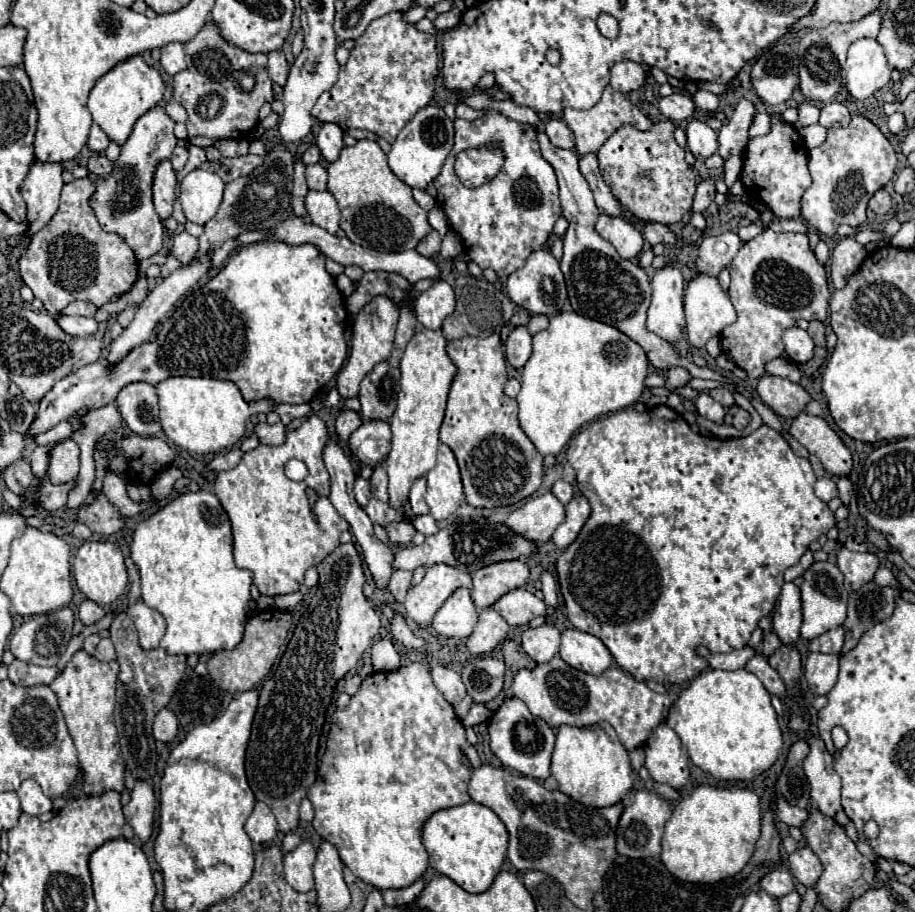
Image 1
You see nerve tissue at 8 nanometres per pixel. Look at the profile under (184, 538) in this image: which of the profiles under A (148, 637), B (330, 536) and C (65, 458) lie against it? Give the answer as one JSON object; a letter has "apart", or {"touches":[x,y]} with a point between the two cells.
{"A":{"touches":[160,613]},"B":{"touches":[232,537]},"C":"apart"}

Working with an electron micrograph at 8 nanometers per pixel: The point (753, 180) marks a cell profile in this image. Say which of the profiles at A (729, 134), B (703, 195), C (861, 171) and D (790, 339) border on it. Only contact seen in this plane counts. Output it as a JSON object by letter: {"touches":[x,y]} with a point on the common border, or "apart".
{"A":{"touches":[745,147]},"B":"apart","C":{"touches":[808,186]},"D":"apart"}

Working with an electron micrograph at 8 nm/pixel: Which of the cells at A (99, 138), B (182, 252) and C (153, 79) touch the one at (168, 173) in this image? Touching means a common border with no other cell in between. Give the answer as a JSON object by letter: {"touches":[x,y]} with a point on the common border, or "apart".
{"A":"apart","B":"apart","C":"apart"}

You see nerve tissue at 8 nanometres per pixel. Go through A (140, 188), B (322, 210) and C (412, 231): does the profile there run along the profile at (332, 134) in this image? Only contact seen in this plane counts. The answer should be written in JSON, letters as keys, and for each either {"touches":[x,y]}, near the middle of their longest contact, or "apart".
{"A":"apart","B":"apart","C":{"touches":[337,157]}}

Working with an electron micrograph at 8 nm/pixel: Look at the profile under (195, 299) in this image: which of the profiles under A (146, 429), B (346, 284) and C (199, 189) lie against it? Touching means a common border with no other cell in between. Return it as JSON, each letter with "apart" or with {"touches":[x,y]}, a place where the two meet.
{"A":{"touches":[131,383]},"B":{"touches":[338,289]},"C":"apart"}

